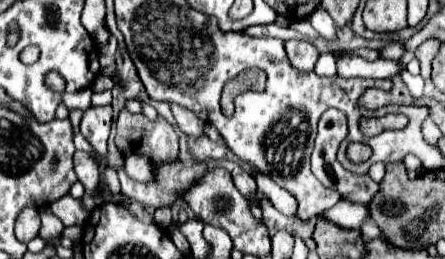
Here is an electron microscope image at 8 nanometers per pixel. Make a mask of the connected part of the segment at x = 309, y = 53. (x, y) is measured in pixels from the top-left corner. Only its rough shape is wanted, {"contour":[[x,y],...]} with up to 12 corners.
{"contour":[[286,41],[290,63],[312,71],[320,57],[310,41]]}

